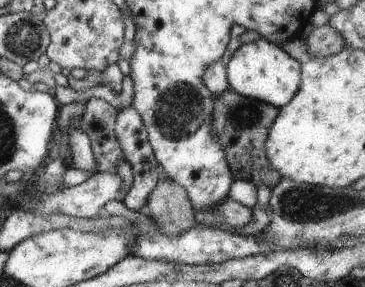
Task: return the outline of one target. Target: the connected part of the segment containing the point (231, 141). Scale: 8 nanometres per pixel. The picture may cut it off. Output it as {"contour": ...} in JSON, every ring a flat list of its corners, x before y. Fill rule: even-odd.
{"contour":[[230,87,224,94,213,96,213,135,223,148,233,180,247,180,256,187,264,185,270,190,281,181,281,176,273,170,265,155,265,142,278,111,275,106,243,97]]}

